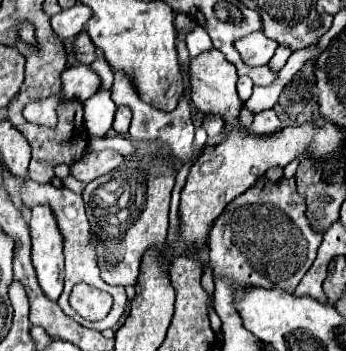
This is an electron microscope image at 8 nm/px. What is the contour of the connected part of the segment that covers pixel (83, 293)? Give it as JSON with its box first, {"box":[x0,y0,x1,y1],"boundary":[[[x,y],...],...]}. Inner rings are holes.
{"box":[70,283,112,321],"boundary":[[[78,283],[70,293],[70,305],[80,317],[94,321],[108,315],[108,309],[112,307],[112,297],[106,291]]]}

